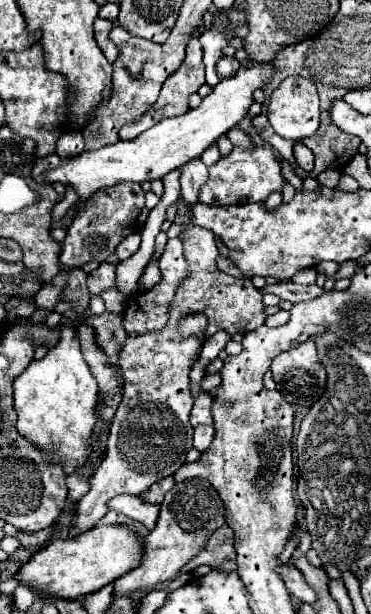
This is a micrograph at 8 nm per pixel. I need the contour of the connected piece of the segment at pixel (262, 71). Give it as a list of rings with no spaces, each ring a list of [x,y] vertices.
[[[251,61],[249,67],[241,67],[233,77],[221,79],[197,109],[189,109],[185,115],[173,119],[163,119],[161,123],[147,129],[133,141],[117,141],[97,151],[83,151],[81,155],[71,159],[61,159],[57,155],[41,159],[39,165],[35,165],[35,181],[63,183],[63,185],[71,183],[77,189],[79,197],[85,199],[91,193],[121,181],[143,183],[143,181],[161,179],[169,171],[183,165],[183,161],[189,161],[191,157],[199,157],[205,147],[217,141],[219,135],[235,127],[247,115],[253,103],[253,93],[257,89],[267,87],[273,73],[275,67],[271,63]]]

